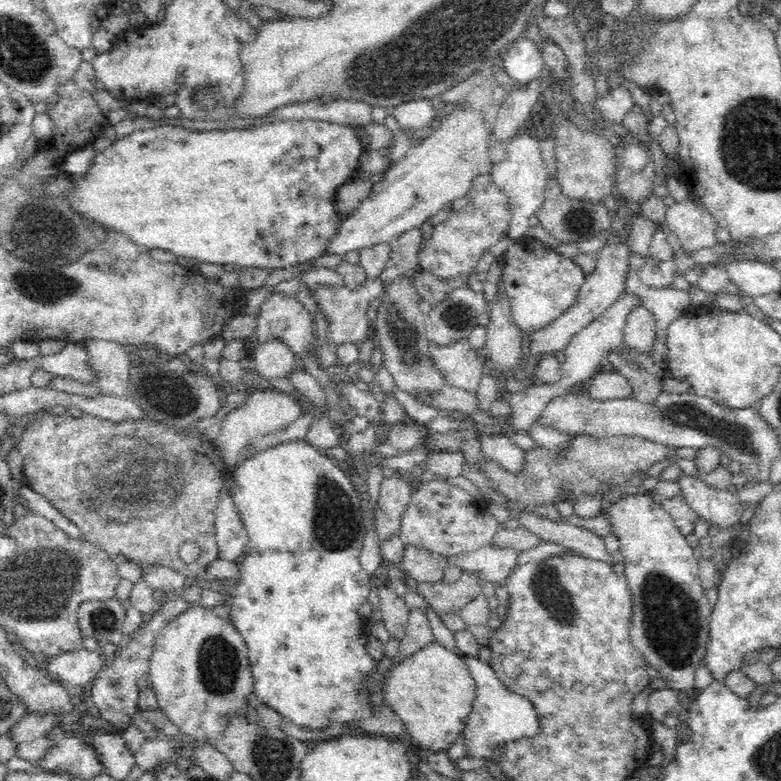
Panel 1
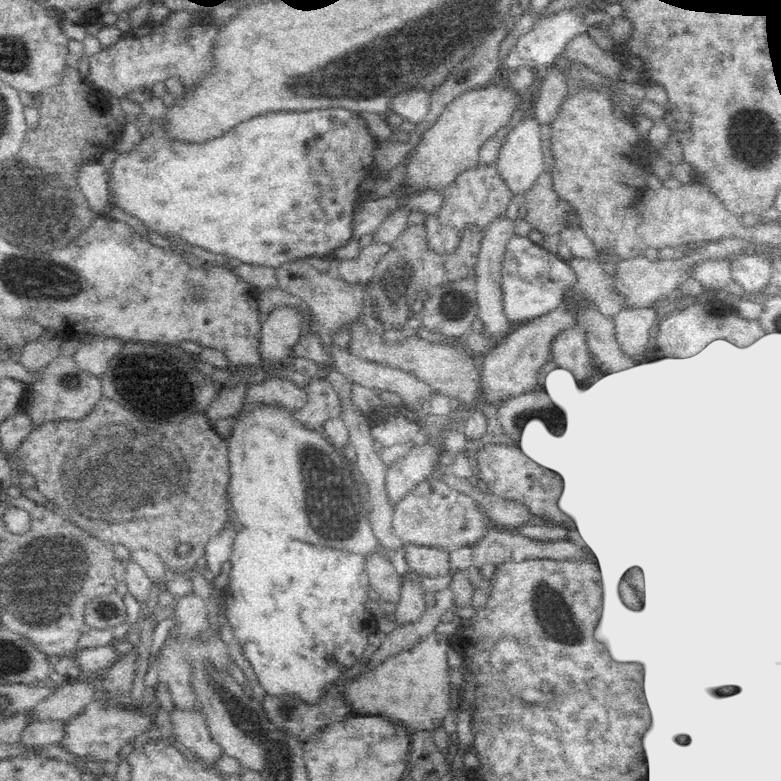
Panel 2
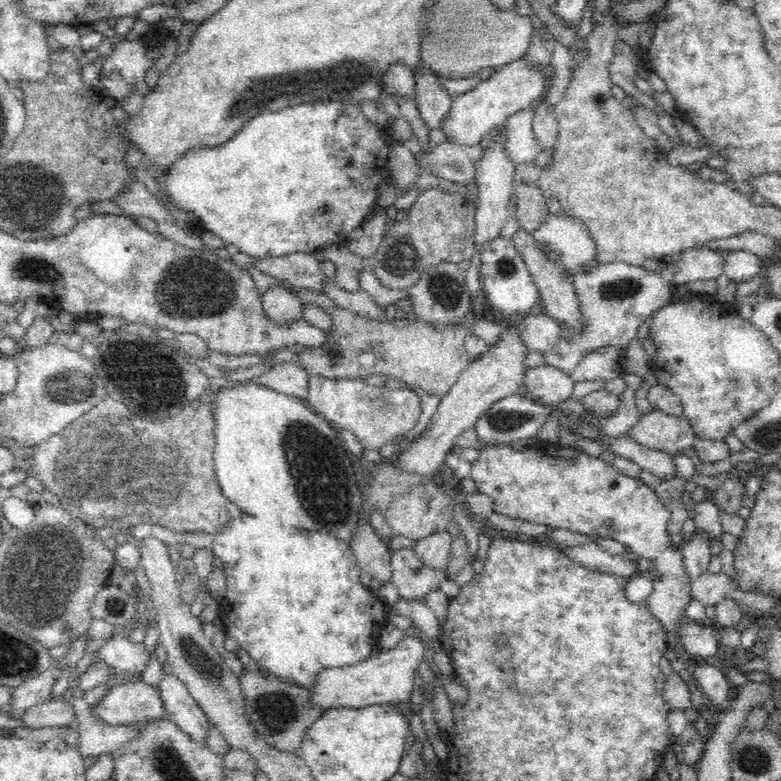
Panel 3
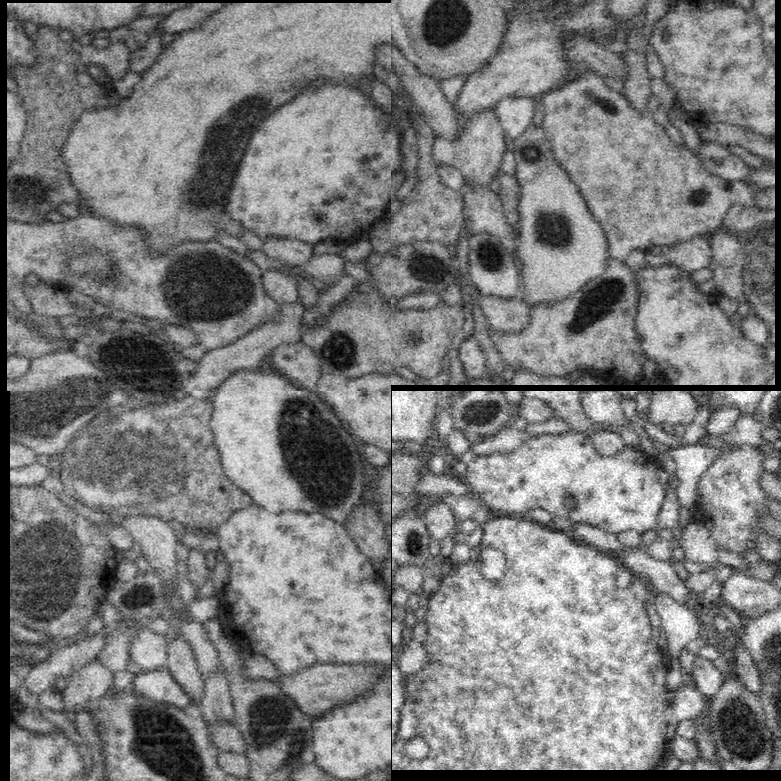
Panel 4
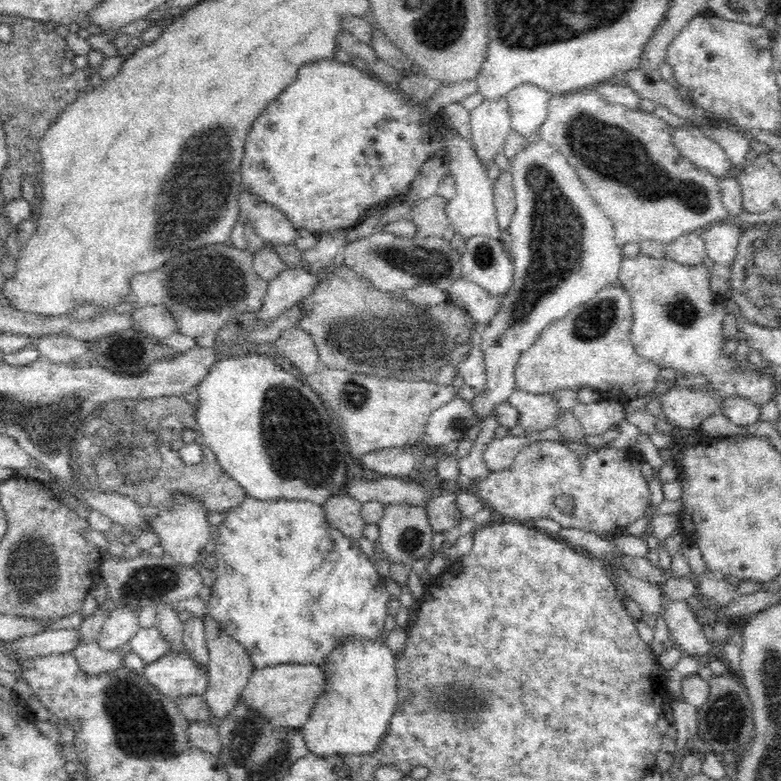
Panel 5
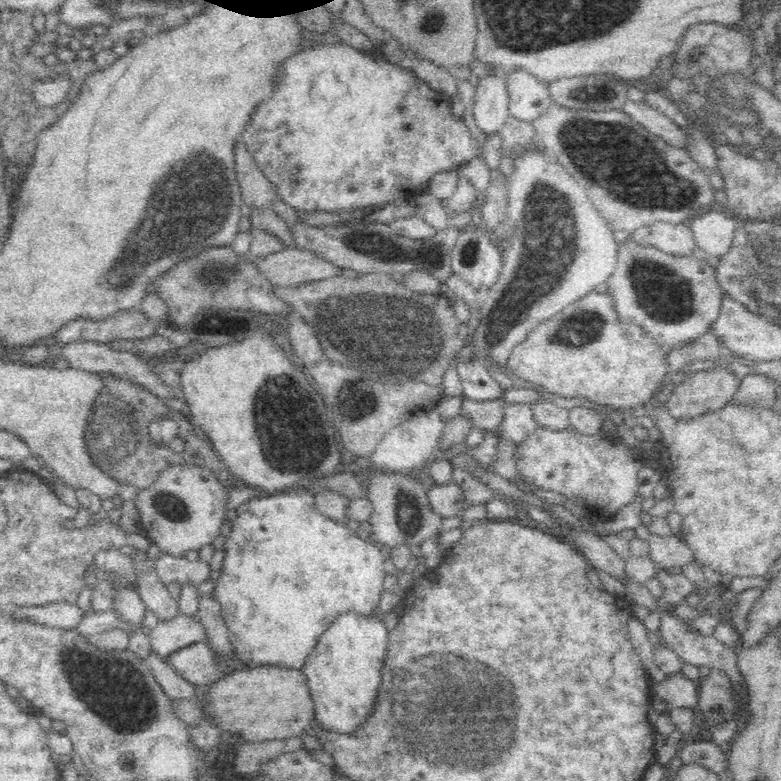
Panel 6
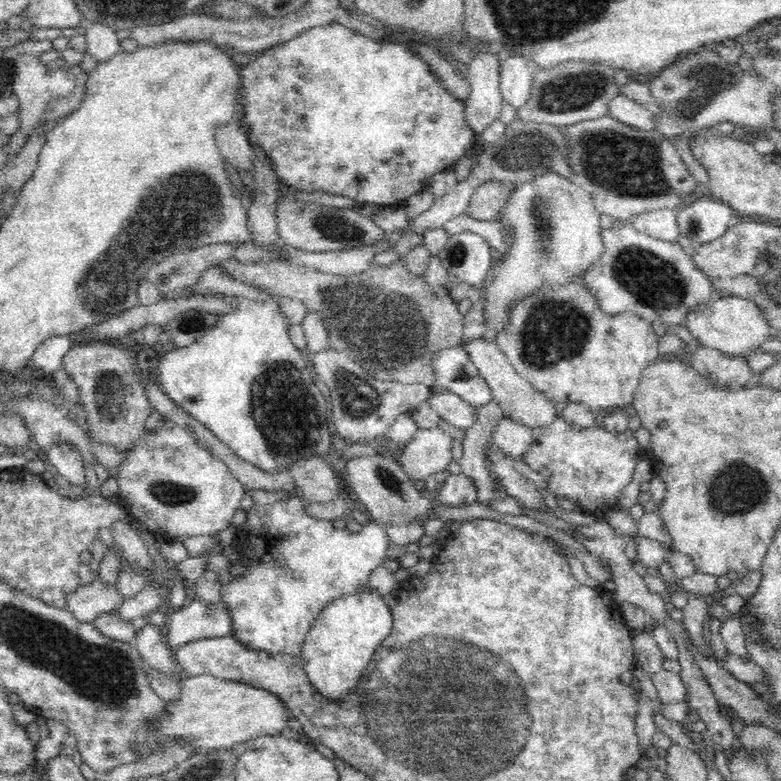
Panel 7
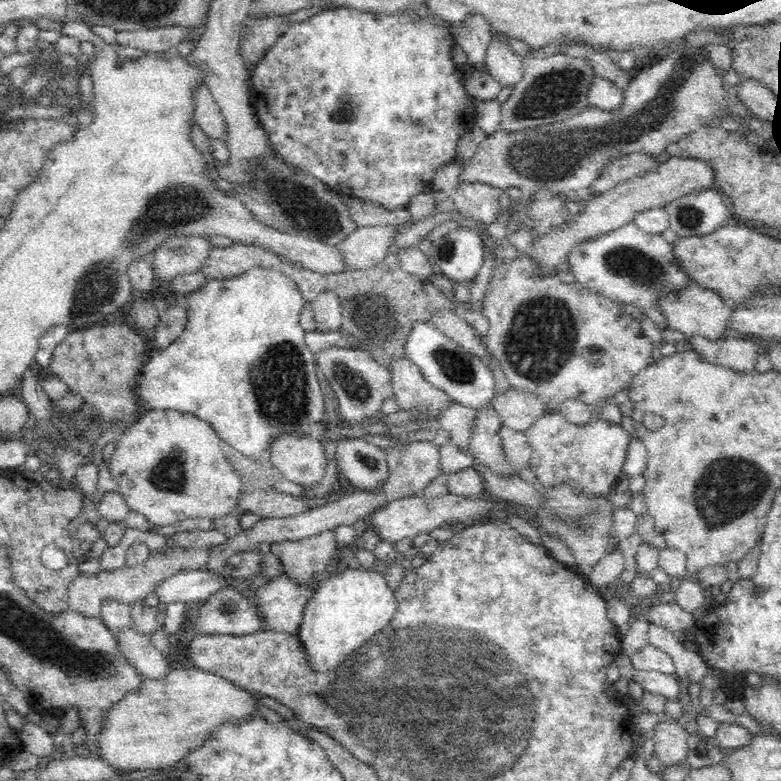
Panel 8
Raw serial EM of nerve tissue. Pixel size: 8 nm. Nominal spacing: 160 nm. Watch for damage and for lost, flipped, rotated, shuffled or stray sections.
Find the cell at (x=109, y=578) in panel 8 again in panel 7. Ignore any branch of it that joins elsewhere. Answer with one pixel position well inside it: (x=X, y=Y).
(x=89, y=602)

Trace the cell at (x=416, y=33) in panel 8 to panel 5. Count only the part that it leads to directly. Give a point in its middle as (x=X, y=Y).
(x=334, y=143)

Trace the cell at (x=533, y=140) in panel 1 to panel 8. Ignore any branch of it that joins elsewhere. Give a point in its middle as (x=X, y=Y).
(x=502, y=62)

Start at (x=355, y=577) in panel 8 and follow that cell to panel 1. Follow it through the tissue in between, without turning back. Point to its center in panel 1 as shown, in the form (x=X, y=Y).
(x=342, y=780)

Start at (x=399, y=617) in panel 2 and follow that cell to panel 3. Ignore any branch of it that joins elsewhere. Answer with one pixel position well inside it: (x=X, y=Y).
(x=414, y=580)

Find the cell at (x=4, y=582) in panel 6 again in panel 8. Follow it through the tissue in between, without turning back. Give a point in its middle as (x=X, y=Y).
(x=14, y=511)

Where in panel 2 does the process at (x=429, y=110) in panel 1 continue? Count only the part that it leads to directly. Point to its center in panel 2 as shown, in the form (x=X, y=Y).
(x=414, y=105)

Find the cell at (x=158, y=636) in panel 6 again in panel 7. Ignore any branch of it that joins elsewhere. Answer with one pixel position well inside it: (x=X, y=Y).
(x=197, y=621)

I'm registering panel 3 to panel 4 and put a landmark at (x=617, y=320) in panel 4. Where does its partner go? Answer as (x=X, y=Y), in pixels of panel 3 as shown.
(x=623, y=326)

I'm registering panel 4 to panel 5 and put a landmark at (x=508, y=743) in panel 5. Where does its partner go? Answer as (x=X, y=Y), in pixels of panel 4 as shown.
(x=509, y=732)

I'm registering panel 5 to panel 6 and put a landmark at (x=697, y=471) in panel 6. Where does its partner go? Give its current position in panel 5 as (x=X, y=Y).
(x=697, y=471)

